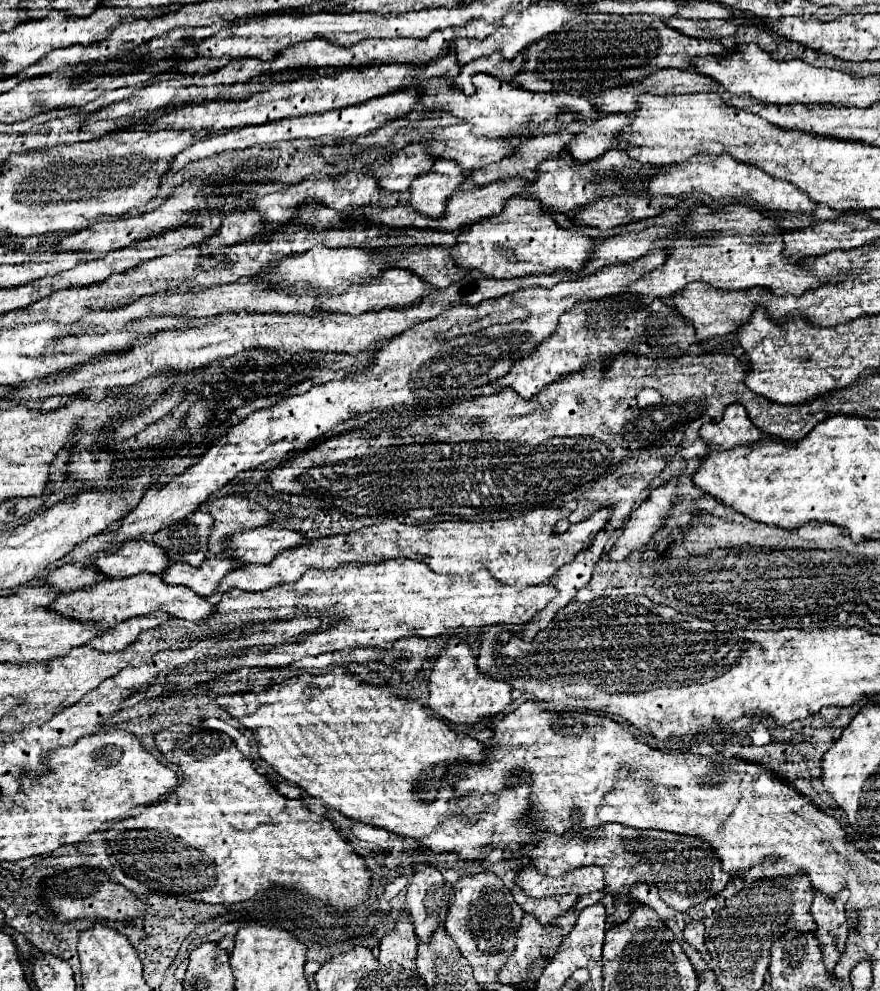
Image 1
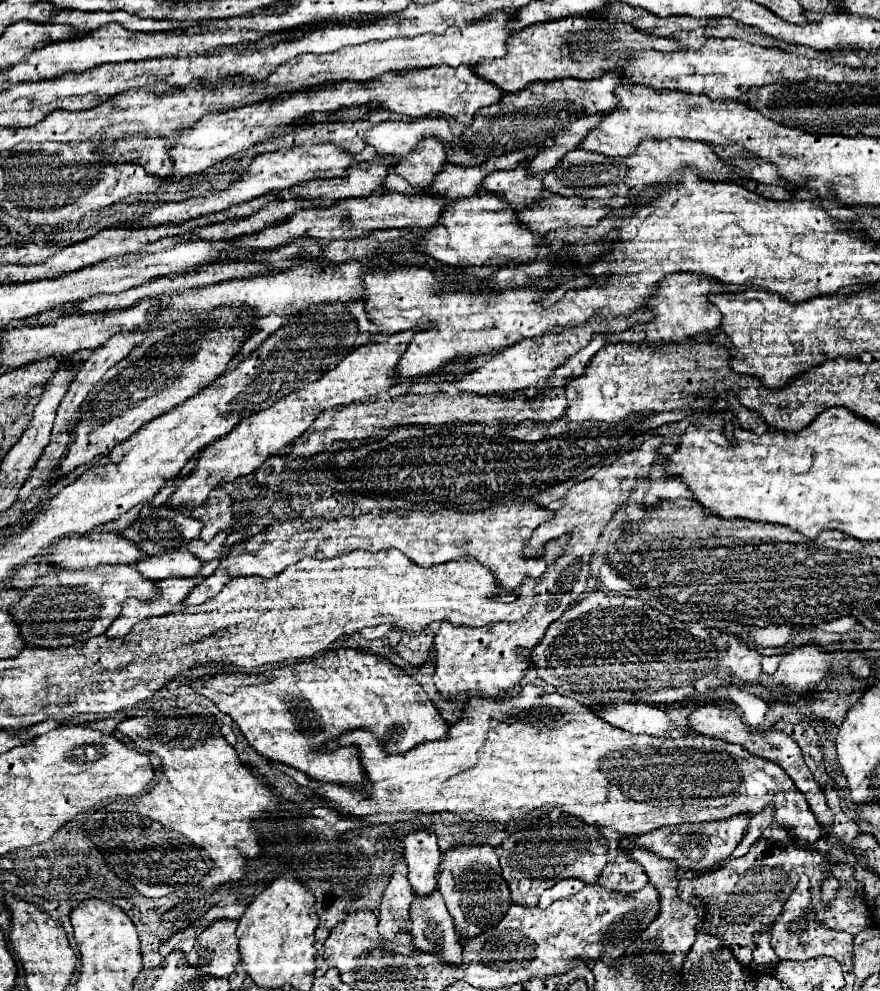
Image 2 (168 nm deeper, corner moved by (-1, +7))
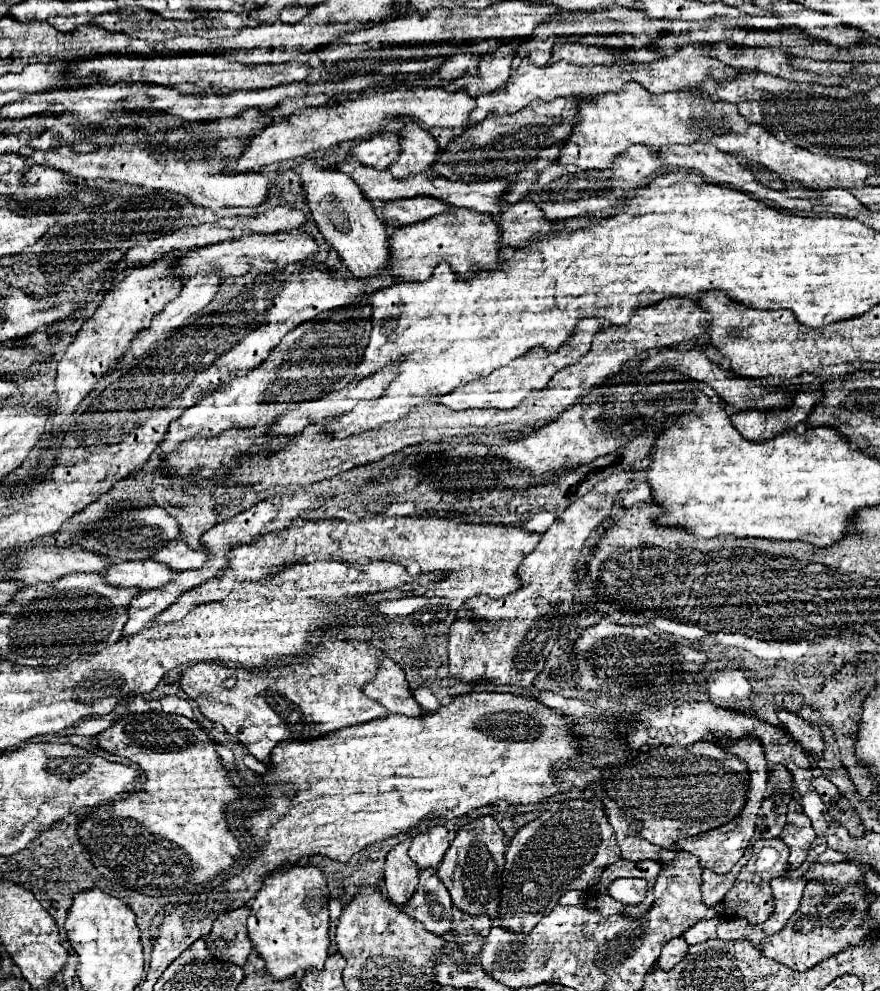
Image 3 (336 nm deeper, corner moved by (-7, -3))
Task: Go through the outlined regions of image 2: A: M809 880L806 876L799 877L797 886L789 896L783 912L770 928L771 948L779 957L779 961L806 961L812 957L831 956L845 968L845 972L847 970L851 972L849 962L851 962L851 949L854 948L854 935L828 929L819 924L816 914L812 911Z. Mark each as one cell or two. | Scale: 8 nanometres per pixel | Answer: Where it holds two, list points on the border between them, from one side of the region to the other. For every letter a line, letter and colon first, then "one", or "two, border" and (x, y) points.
A: one

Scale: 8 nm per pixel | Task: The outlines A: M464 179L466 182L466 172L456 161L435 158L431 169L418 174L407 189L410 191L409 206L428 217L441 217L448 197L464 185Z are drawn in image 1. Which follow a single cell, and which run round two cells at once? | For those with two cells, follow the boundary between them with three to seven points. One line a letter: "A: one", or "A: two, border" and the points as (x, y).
A: one

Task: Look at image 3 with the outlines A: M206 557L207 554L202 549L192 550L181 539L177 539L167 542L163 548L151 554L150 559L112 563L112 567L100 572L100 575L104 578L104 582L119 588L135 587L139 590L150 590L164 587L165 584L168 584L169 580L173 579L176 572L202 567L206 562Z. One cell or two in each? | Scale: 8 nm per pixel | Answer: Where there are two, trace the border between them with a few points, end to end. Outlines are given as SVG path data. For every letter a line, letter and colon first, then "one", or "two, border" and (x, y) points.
A: two, border (150, 559), (155, 558), (176, 571)

